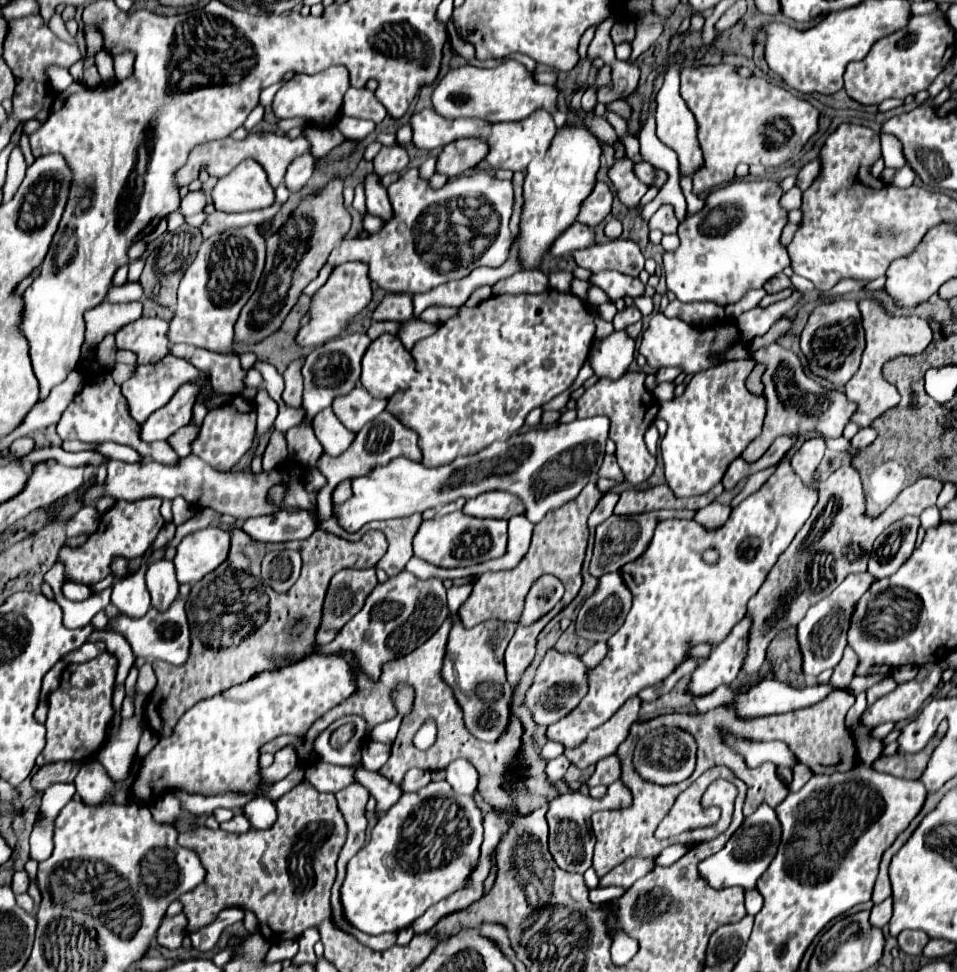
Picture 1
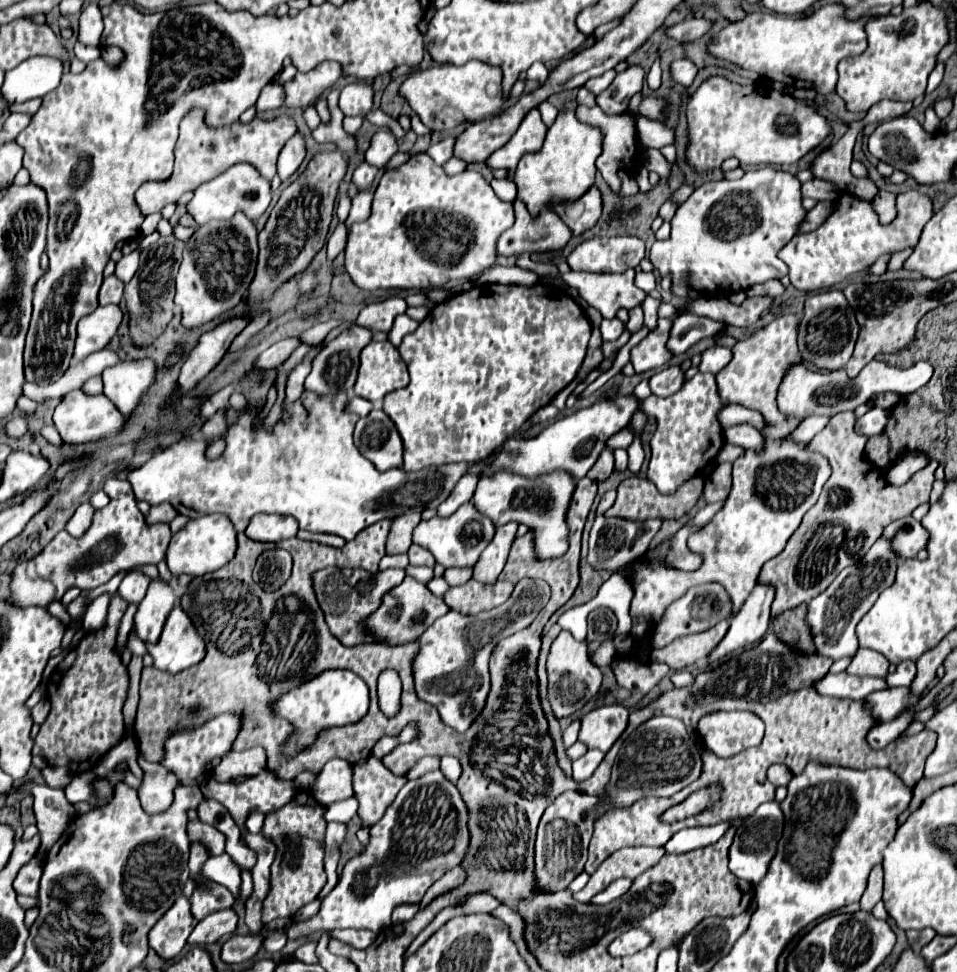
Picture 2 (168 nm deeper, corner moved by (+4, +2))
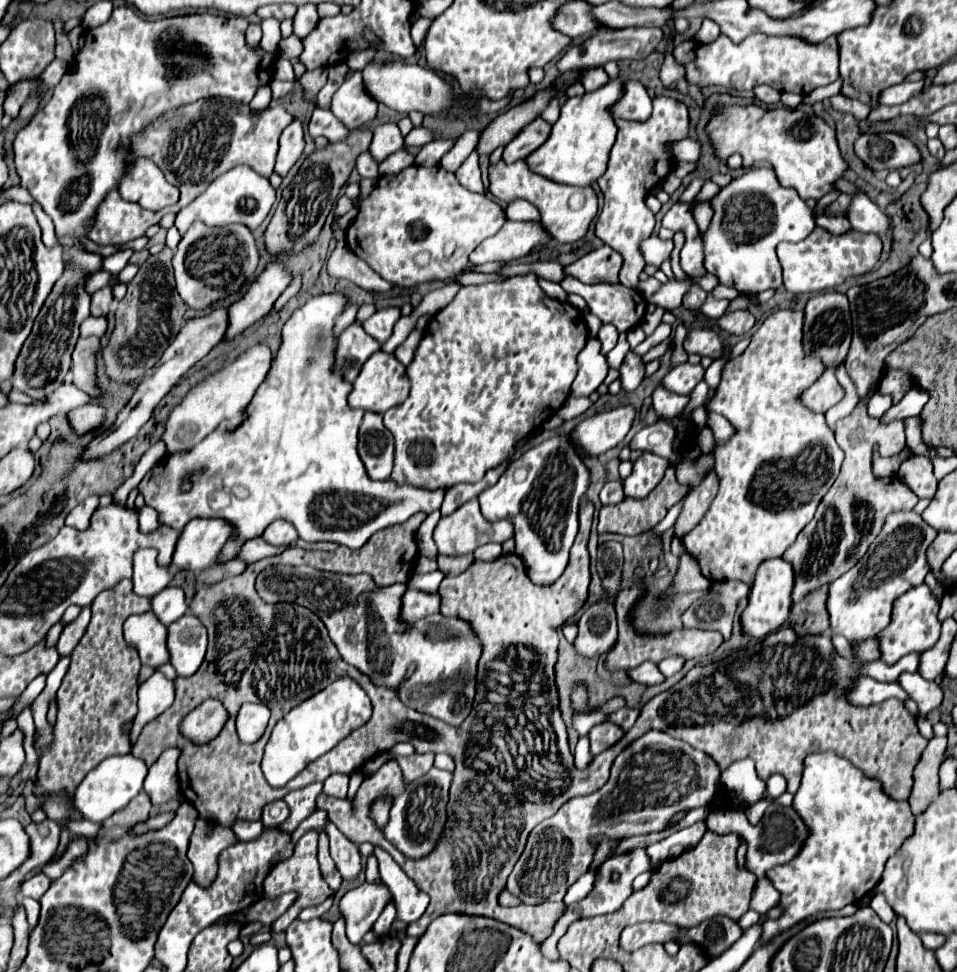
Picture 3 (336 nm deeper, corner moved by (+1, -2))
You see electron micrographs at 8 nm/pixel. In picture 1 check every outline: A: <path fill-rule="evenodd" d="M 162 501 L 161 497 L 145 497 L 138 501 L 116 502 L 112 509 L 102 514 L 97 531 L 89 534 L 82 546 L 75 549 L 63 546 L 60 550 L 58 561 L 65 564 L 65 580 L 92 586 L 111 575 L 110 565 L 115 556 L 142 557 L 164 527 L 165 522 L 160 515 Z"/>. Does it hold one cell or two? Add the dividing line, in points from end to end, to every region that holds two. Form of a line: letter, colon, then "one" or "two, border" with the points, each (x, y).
A: one

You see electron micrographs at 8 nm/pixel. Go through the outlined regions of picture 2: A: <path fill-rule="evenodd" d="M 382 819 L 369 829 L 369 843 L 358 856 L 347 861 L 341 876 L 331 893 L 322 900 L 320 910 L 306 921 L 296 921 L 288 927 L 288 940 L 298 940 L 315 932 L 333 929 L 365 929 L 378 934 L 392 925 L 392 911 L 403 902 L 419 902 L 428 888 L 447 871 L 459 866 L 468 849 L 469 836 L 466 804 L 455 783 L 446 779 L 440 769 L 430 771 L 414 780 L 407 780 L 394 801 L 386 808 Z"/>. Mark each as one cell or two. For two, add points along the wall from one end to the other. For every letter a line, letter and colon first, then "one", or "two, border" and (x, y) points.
A: one

